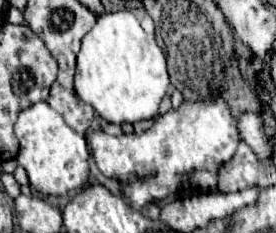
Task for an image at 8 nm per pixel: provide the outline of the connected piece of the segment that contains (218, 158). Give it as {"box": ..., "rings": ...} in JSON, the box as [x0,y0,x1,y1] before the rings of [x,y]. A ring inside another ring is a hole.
{"box":[89,97,239,211],"rings":[[[213,97],[207,101],[183,101],[177,109],[157,115],[155,123],[141,135],[131,133],[115,137],[95,131],[89,145],[99,171],[121,183],[123,199],[129,207],[143,211],[151,203],[159,205],[159,201],[169,195],[193,191],[193,171],[217,173],[237,151],[239,133],[237,119],[227,101],[223,97]]]}

